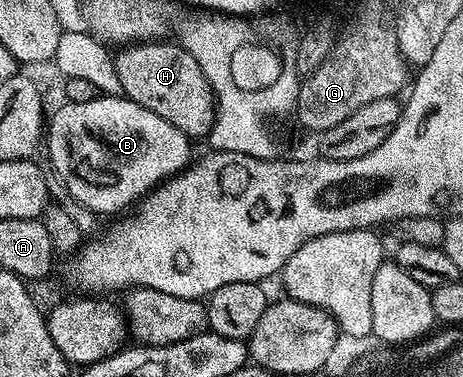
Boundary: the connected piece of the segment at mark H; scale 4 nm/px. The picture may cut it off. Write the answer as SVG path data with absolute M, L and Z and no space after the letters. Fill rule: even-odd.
M176 42L165 43L130 44L113 56L115 74L124 99L151 110L151 114L159 114L159 118L178 128L184 136L208 137L213 121L213 99L205 76L185 48Z

